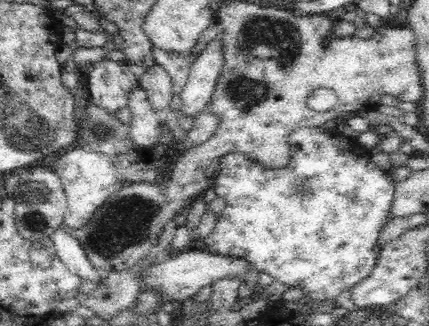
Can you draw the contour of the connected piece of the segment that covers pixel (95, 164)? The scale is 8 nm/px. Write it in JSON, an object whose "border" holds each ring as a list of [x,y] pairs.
{"border":[[[80,147],[68,148],[58,154],[58,159],[51,169],[60,176],[67,197],[67,210],[63,223],[74,230],[88,224],[98,208],[118,190],[115,164],[109,156],[96,151],[87,151]]]}

